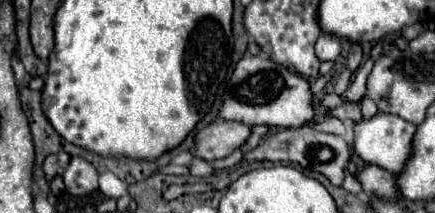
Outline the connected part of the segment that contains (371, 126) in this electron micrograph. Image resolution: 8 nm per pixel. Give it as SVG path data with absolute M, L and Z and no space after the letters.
M378 113L372 119L360 119L354 127L356 139L354 139L354 153L360 155L366 163L370 165L378 165L386 171L392 173L402 173L406 167L406 161L412 155L412 141L414 141L414 133L416 133L416 125L408 123L406 119L398 117L398 115L386 115L386 113Z

